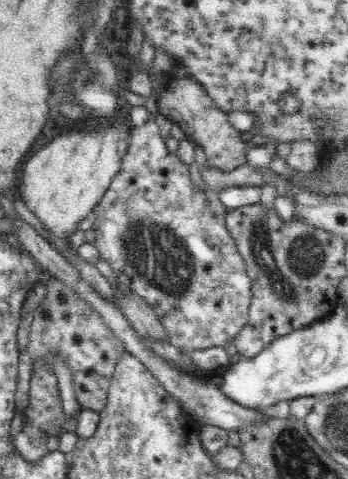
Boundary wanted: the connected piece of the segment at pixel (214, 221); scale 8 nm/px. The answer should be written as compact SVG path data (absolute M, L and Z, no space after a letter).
M153 89L150 97L147 99L145 107L149 112L149 121L141 126L133 126L131 128L131 141L129 141L129 149L127 154L121 160L120 170L113 176L110 186L108 187L102 201L92 214L95 216L91 229L95 231L96 241L94 242L99 250L100 258L109 263L114 271L114 275L122 285L129 286L132 293L139 297L143 297L145 301L155 308L161 323L164 325L168 342L183 352L190 354L191 351L209 349L213 347L227 347L229 341L233 341L234 337L239 333L239 330L248 322L248 311L250 309L250 301L252 298L252 281L246 272L246 262L243 261L243 256L238 252L237 244L234 238L229 233L225 223L226 213L221 213L218 216L212 213L211 207L207 202L205 195L207 192L199 190L191 182L189 178L189 168L180 159L177 153L169 153L166 147L166 141L163 141L159 126L157 126L156 115L161 110L158 102L159 92Z

